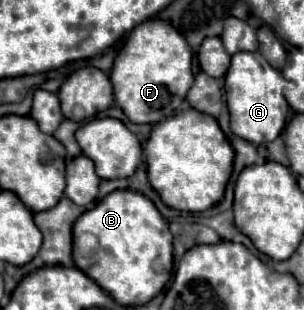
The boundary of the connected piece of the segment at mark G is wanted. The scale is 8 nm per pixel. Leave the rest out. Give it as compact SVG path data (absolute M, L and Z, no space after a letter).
M260 52L234 54L232 64L226 72L226 104L230 112L230 130L252 144L272 142L274 138L278 138L288 114L288 104L282 94L284 88L286 78L280 70L272 68Z

